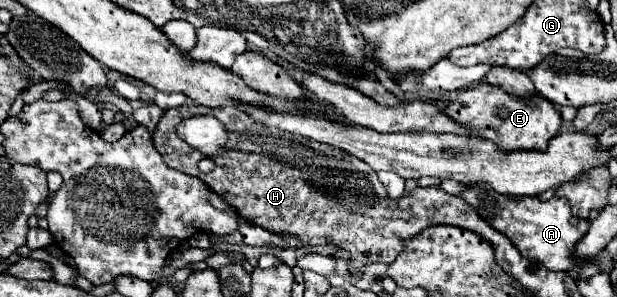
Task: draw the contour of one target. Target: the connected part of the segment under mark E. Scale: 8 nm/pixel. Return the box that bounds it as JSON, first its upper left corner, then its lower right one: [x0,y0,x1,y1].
[445,83,561,151]

